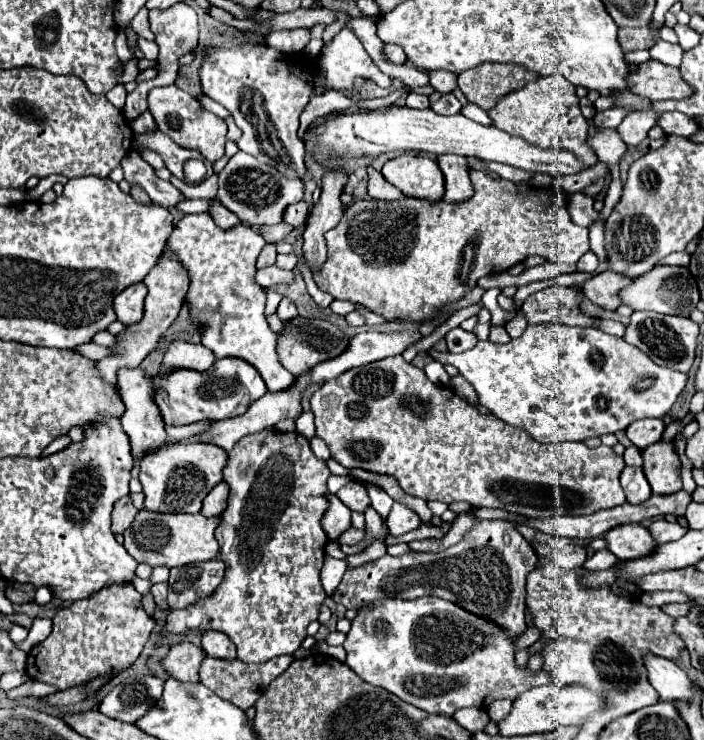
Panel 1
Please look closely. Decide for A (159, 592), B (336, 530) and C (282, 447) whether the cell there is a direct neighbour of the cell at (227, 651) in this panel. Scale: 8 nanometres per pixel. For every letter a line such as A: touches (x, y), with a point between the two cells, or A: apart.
A: apart
B: apart
C: touches (226, 637)

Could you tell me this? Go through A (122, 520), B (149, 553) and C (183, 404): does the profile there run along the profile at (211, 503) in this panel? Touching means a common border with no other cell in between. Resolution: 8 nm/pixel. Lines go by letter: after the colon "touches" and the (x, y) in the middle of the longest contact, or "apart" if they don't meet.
A: apart
B: touches (208, 517)
C: apart

